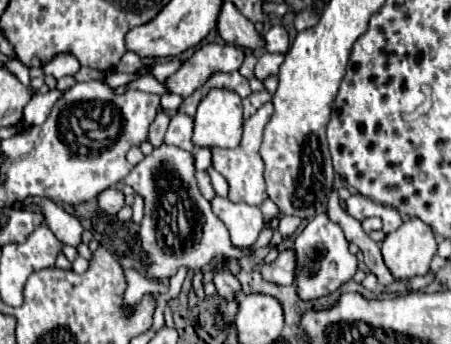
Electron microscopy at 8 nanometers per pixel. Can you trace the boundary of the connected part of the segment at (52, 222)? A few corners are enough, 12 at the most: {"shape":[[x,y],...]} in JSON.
{"shape":[[30,200],[24,210],[44,214],[54,236],[70,246],[80,244],[84,232],[70,216],[50,200]]}

